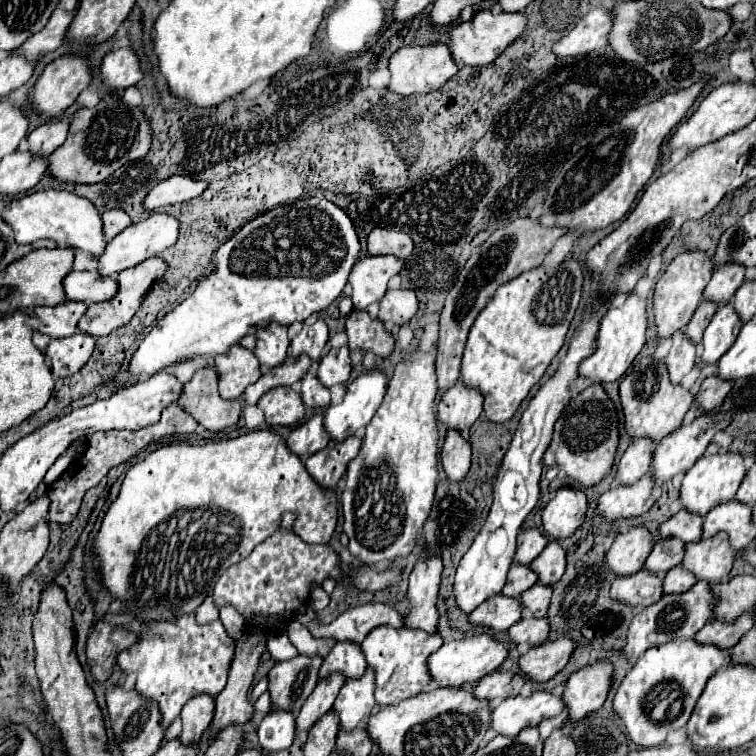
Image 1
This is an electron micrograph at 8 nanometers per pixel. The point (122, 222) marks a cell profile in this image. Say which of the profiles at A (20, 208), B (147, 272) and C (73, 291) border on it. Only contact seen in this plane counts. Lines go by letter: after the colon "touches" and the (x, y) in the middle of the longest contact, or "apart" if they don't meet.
A: touches (103, 227)
B: apart
C: apart

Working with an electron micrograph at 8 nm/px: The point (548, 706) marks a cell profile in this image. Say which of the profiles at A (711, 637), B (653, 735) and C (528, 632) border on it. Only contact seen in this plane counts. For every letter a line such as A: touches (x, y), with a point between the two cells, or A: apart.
A: apart
B: apart
C: apart

